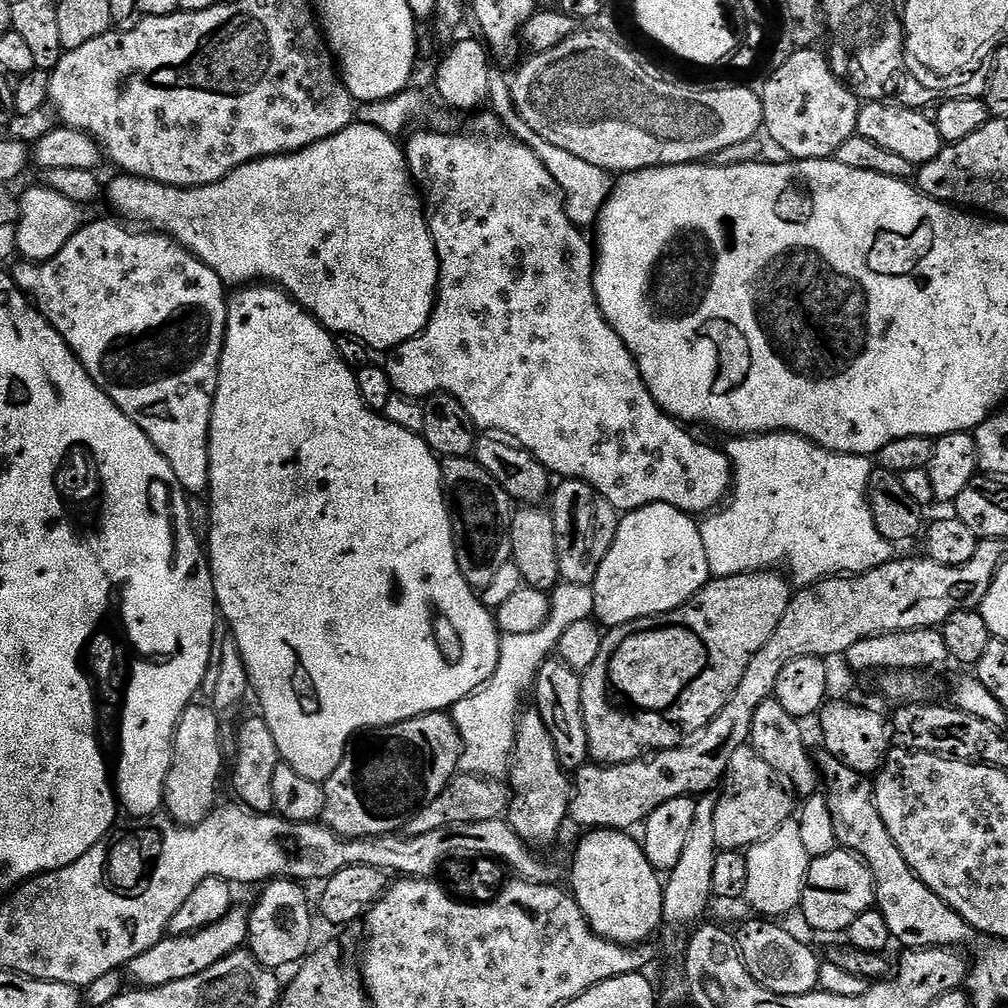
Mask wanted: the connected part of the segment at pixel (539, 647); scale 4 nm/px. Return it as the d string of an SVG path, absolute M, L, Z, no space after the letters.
M586 584L556 585L550 593L548 617L531 634L501 635L498 666L484 687L471 692L451 708L450 715L460 735L461 773L489 778L507 777L516 741L516 721L522 711L520 703L535 685L538 670L557 651L560 639L576 622L592 620L594 594Z

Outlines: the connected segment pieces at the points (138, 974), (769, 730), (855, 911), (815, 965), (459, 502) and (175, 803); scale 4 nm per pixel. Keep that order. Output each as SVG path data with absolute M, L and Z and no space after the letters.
M232 907L216 924L206 926L197 932L185 936L165 935L146 954L138 954L126 966L126 976L133 985L141 989L166 986L170 982L182 982L182 978L194 978L194 974L202 974L202 970L210 970L214 962L222 962L234 952L239 952L245 947L248 938L248 918L250 912L247 907Z
M769 698L754 710L754 720L748 738L751 748L762 758L762 762L767 762L797 797L807 798L817 795L818 769L813 753L808 753L808 744L804 741L804 732L800 728L803 728L801 721L795 720L782 707L782 702Z
M837 850L817 856L808 865L804 888L798 897L804 920L816 932L843 933L858 918L876 903L876 887L870 870L853 852Z
M752 918L738 931L740 957L748 973L766 990L779 996L804 996L817 991L817 976L822 960L816 957L798 937L768 918Z
M449 456L441 463L440 477L444 483L444 504L450 514L450 526L454 534L454 550L458 558L458 570L462 570L462 578L474 590L488 588L500 576L504 567L509 567L512 559L512 547L510 546L510 526L512 525L512 513L514 501L506 494L506 490L475 459L467 456Z
M194 702L182 714L176 727L176 736L172 739L172 769L164 783L163 807L168 808L167 815L177 824L197 824L211 814L217 807L216 791L220 788L220 720L211 707L203 708L200 702Z

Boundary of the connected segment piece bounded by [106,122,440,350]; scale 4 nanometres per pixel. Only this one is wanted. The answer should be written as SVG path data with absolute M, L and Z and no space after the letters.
M354 122L338 134L317 144L311 144L310 147L300 152L287 152L285 156L267 156L261 160L243 164L226 178L201 188L175 188L153 180L143 180L137 176L116 174L116 177L106 184L106 196L108 192L108 200L112 203L113 210L121 212L121 214L116 214L123 217L125 221L137 220L140 223L137 225L147 226L149 229L172 237L186 251L197 256L206 266L210 266L210 270L214 270L225 285L248 286L253 282L267 282L269 285L279 286L329 332L342 336L357 336L373 350L381 350L380 348L395 350L406 341L414 339L419 332L424 331L429 318L432 317L432 310L436 307L436 290L440 287L440 263L428 229L428 218L422 207L422 200L418 195L412 174L408 171L408 157L405 149L401 145L399 148L396 143L398 143L397 137L386 134L369 124Z

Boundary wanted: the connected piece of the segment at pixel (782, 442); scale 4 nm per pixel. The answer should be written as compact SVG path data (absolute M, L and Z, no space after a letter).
M757 432L750 436L736 436L729 440L732 441L729 442L728 448L726 447L726 457L732 468L730 499L726 506L705 515L699 521L702 546L706 546L708 571L713 577L737 576L747 572L789 568L792 571L791 583L797 589L801 589L810 584L816 584L820 580L827 580L830 576L869 572L871 568L887 564L889 560L893 559L894 546L886 538L882 538L882 534L878 534L878 530L874 526L872 511L868 505L868 483L874 471L873 461L869 457L851 456L845 452L831 452L829 448L822 448L814 441L807 440L805 436L799 436L797 432Z

